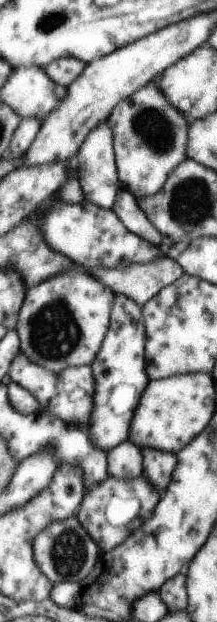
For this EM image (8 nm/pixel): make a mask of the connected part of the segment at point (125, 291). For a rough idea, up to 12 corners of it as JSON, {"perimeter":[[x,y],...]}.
{"perimeter":[[159,254],[152,263],[92,273],[142,307],[183,274]]}

